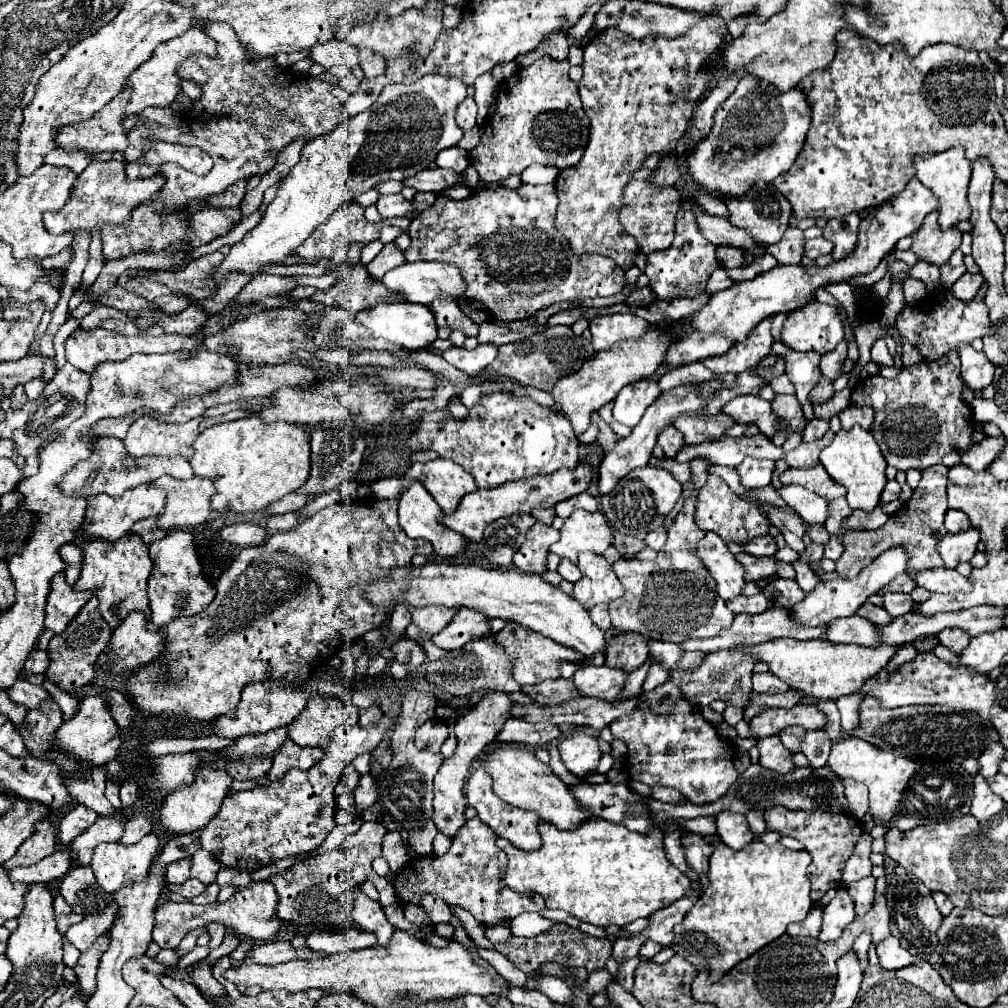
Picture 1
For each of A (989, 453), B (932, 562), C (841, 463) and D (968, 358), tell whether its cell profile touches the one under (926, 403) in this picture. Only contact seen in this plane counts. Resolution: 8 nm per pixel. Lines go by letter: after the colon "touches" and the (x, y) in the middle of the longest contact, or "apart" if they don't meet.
A: touches (962, 452)
B: touches (935, 466)
C: touches (878, 447)
D: touches (959, 366)

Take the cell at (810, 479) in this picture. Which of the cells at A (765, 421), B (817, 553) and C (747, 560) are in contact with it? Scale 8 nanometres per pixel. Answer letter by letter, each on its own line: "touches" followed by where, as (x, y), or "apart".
A: apart
B: apart
C: apart

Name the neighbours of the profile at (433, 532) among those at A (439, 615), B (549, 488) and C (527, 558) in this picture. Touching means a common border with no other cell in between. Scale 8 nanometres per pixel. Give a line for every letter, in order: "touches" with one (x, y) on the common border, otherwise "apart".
A: apart
B: touches (450, 528)
C: apart

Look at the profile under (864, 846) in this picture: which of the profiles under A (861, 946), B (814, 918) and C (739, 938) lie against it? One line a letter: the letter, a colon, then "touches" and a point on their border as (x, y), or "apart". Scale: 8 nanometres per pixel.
A: apart
B: apart
C: apart

